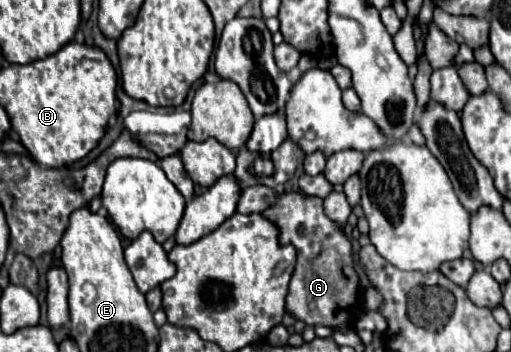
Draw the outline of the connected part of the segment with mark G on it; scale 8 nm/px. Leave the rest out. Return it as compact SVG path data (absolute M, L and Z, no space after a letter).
M283 193L275 207L267 209L267 215L281 227L281 243L293 243L297 247L297 267L291 277L287 309L297 319L311 325L327 325L339 329L361 311L359 309L359 277L353 269L351 243L343 235L341 227L323 213L323 201L319 197L305 197L301 193Z

